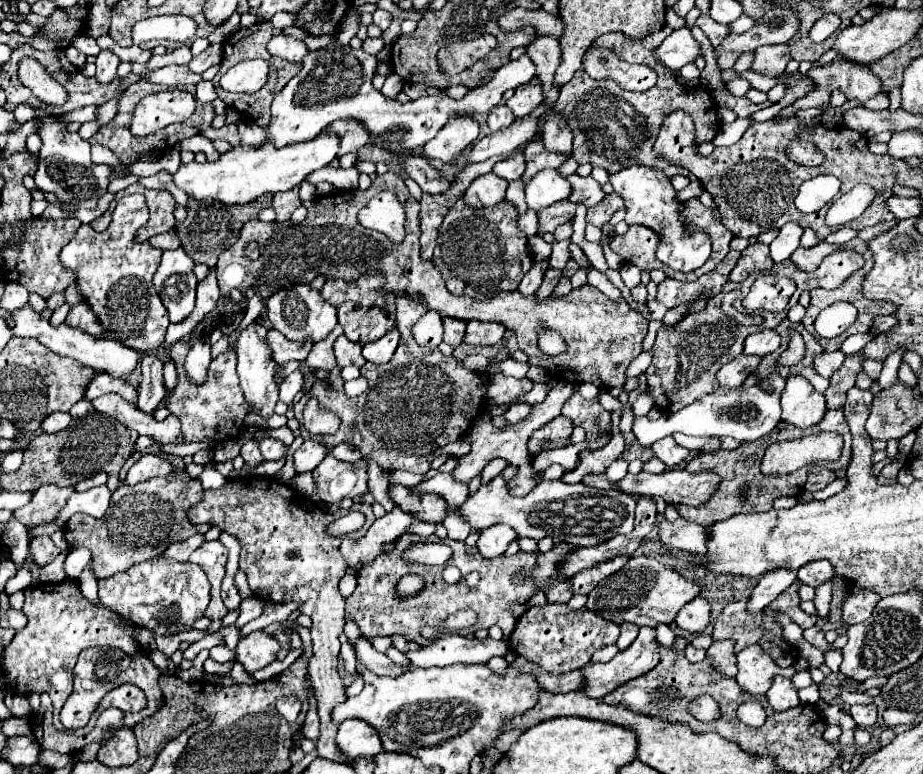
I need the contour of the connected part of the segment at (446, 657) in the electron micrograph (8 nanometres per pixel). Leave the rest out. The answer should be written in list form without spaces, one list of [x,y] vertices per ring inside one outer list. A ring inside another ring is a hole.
[[[455,632],[441,634],[431,646],[407,652],[413,666],[451,666],[451,664],[487,664],[493,656],[507,656],[505,640],[463,638]]]

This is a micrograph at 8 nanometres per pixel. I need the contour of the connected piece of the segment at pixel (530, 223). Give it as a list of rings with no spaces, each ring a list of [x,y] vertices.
[[[527,212],[527,214],[521,214],[519,216],[519,228],[527,234],[527,238],[533,238],[535,234],[539,234],[539,230],[537,230],[537,214],[535,212]]]

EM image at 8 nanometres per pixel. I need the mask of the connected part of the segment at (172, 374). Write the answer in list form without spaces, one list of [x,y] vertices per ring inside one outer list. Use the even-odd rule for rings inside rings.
[[[165,362],[165,386],[167,390],[175,390],[177,388],[177,370],[175,370],[175,364],[173,362]]]

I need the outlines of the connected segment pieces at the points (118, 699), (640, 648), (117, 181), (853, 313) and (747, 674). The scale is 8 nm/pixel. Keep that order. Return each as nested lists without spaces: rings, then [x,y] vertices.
[[[123,684],[107,693],[101,702],[95,714],[92,715],[91,720],[84,729],[90,730],[90,725],[94,728],[97,718],[106,709],[113,707],[119,708],[119,710],[127,710],[127,712],[139,712],[147,706],[147,700],[145,700],[145,694],[137,688],[137,686],[131,686],[131,684]]]
[[[641,626],[639,628],[639,636],[635,638],[635,642],[627,650],[619,652],[613,660],[605,662],[605,664],[593,664],[593,662],[589,662],[589,664],[585,664],[585,666],[579,668],[581,674],[583,674],[583,680],[585,680],[581,692],[585,692],[589,698],[603,698],[605,694],[617,690],[621,684],[625,684],[625,682],[629,682],[629,680],[645,674],[647,670],[655,668],[657,662],[659,662],[659,652],[657,652],[655,630],[649,628],[649,626]]]
[[[129,175],[126,177],[115,177],[108,186],[108,192],[118,193],[126,189],[129,185],[132,185],[138,181],[138,177]]]
[[[837,302],[822,310],[814,324],[815,330],[823,338],[833,338],[842,334],[857,320],[857,308],[849,302]]]
[[[749,646],[737,652],[737,676],[741,690],[747,690],[751,696],[761,696],[769,690],[773,676],[792,678],[796,670],[790,666],[779,668],[769,654],[765,654],[759,646]]]

